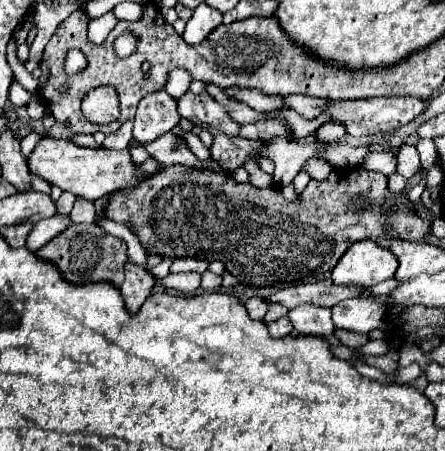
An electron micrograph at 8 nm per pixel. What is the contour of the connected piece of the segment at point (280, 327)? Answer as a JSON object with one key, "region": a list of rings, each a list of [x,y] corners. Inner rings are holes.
{"region":[[[281,317],[281,319],[273,321],[273,323],[269,323],[267,327],[269,327],[271,337],[283,337],[283,335],[289,335],[293,331],[293,325],[291,325],[289,317]]]}

